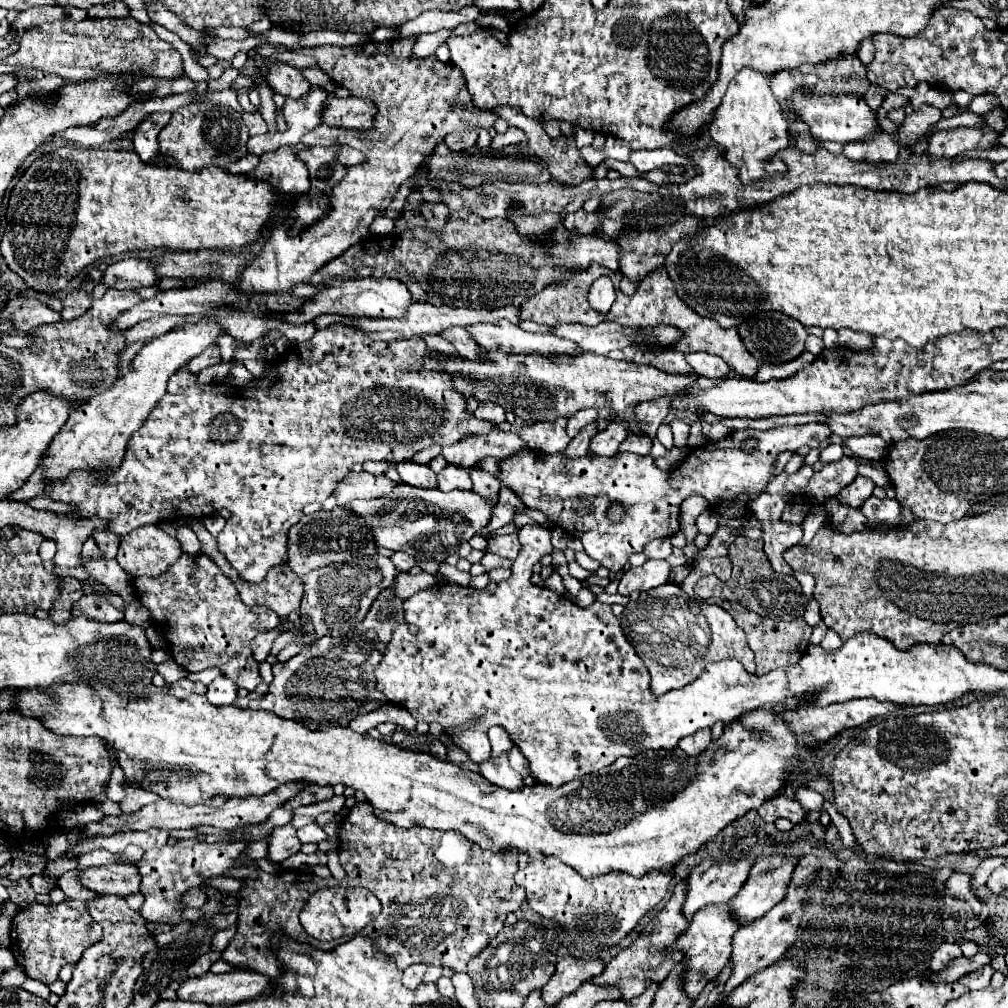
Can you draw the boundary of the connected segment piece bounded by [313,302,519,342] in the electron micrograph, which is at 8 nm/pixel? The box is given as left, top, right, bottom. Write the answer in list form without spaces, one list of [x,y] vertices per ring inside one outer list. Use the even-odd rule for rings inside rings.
[[[415,302],[407,308],[405,318],[359,318],[359,320],[349,320],[341,318],[335,314],[323,314],[313,320],[313,324],[321,330],[327,328],[333,322],[347,322],[357,328],[361,328],[371,340],[409,340],[409,338],[423,338],[423,336],[437,336],[447,332],[453,326],[473,326],[473,324],[493,324],[497,320],[509,320],[513,324],[519,324],[519,306],[505,306],[505,308],[495,308],[495,310],[471,310],[471,308],[453,308],[453,306],[433,306],[425,302]]]

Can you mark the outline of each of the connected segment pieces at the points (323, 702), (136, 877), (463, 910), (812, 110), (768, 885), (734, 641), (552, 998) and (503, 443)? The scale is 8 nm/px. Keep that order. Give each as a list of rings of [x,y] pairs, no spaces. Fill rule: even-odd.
[[[393,586],[383,590],[373,602],[367,618],[359,624],[361,632],[355,638],[331,638],[317,640],[311,648],[305,648],[299,656],[277,662],[273,666],[273,682],[269,694],[251,702],[251,708],[265,708],[281,718],[297,720],[307,728],[329,728],[331,724],[347,726],[355,716],[373,712],[385,704],[385,696],[379,698],[375,688],[373,670],[381,662],[381,656],[391,640],[393,626],[403,622],[403,600],[397,600]]]
[[[107,864],[107,866],[97,866],[97,868],[85,870],[81,874],[81,882],[87,888],[95,890],[97,894],[111,894],[111,896],[127,898],[129,894],[139,892],[141,874],[137,872],[135,866]]]
[[[367,802],[355,804],[351,808],[349,816],[343,818],[343,822],[341,822],[341,828],[339,828],[339,862],[341,862],[343,870],[347,872],[347,878],[341,882],[343,888],[367,888],[369,892],[373,892],[381,900],[381,906],[383,906],[381,914],[371,924],[367,924],[367,928],[363,928],[359,932],[359,936],[371,938],[375,948],[381,950],[383,954],[387,954],[389,958],[393,958],[399,970],[405,970],[411,964],[423,962],[423,964],[429,964],[429,966],[433,966],[433,964],[435,966],[447,966],[453,972],[465,972],[469,960],[479,956],[483,952],[483,948],[487,948],[489,942],[501,932],[507,914],[515,912],[525,902],[525,890],[521,886],[517,886],[515,880],[513,880],[513,876],[517,872],[517,860],[515,860],[513,854],[505,856],[505,854],[495,854],[495,852],[477,848],[477,844],[473,844],[471,840],[465,840],[465,836],[461,836],[461,832],[441,832],[441,830],[429,830],[429,828],[421,828],[421,826],[415,826],[415,828],[409,828],[409,830],[397,828],[397,826],[385,822],[385,820],[379,820],[373,814],[371,804],[367,804]]]
[[[795,92],[789,102],[799,112],[799,120],[805,122],[811,128],[813,136],[821,142],[825,142],[825,140],[835,140],[841,144],[865,142],[865,140],[869,140],[869,136],[873,136],[873,132],[877,132],[877,128],[881,128],[877,112],[873,112],[867,106],[863,96],[845,96],[845,94],[821,96],[821,94],[811,94],[811,92]]]
[[[763,854],[757,858],[755,866],[749,872],[745,886],[729,902],[733,912],[737,914],[737,920],[741,926],[753,922],[755,918],[761,918],[765,912],[769,912],[775,904],[779,904],[785,898],[785,888],[789,886],[789,880],[791,880],[797,864],[799,864],[799,856],[793,856],[793,854]]]
[[[673,582],[639,594],[639,600],[631,600],[621,614],[621,626],[651,674],[651,692],[655,696],[693,682],[709,662],[725,658],[739,660],[749,674],[755,674],[753,650],[731,614],[717,604],[703,604],[689,598]]]
[[[571,954],[557,962],[557,970],[551,976],[549,984],[543,988],[543,1000],[547,1004],[557,1004],[563,996],[577,990],[583,982],[599,976],[605,970],[605,962],[601,960],[577,960]]]
[[[493,428],[487,436],[469,436],[453,446],[445,446],[443,458],[453,466],[471,468],[489,456],[497,460],[507,460],[509,456],[513,456],[513,452],[521,448],[527,448],[527,444],[517,434]]]

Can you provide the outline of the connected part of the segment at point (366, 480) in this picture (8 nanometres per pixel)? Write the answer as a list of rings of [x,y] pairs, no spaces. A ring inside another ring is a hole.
[[[349,472],[349,476],[343,482],[339,482],[335,496],[337,496],[339,506],[345,506],[357,498],[359,500],[373,500],[373,498],[387,496],[397,484],[401,484],[401,480],[393,482],[387,476],[373,476],[367,472],[361,472],[361,474]]]

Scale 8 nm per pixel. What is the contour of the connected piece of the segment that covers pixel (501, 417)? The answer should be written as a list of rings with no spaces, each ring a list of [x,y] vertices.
[[[481,400],[479,408],[475,410],[475,416],[483,418],[483,420],[495,420],[495,422],[505,422],[505,408],[499,406],[493,400]]]

